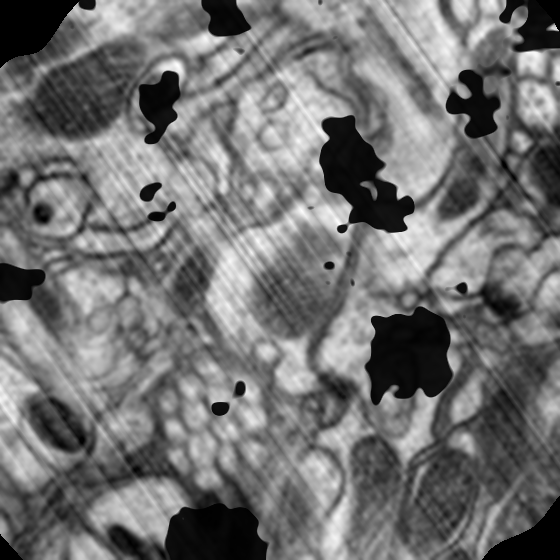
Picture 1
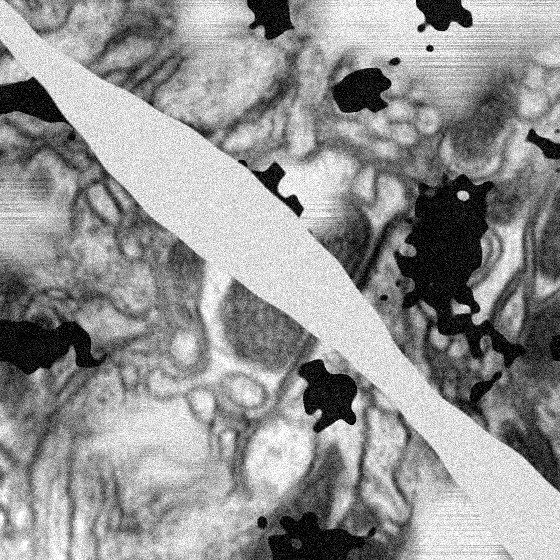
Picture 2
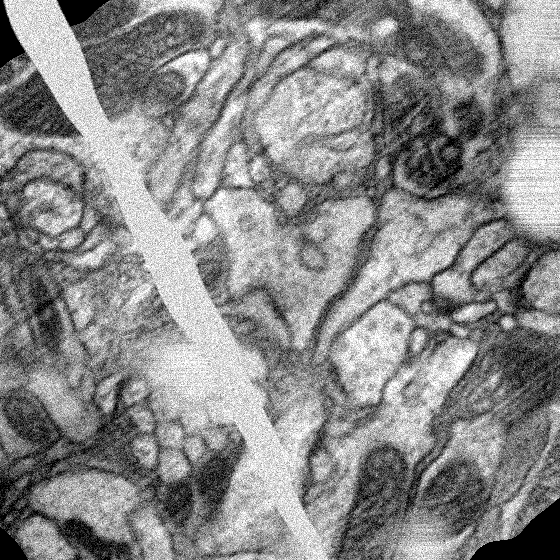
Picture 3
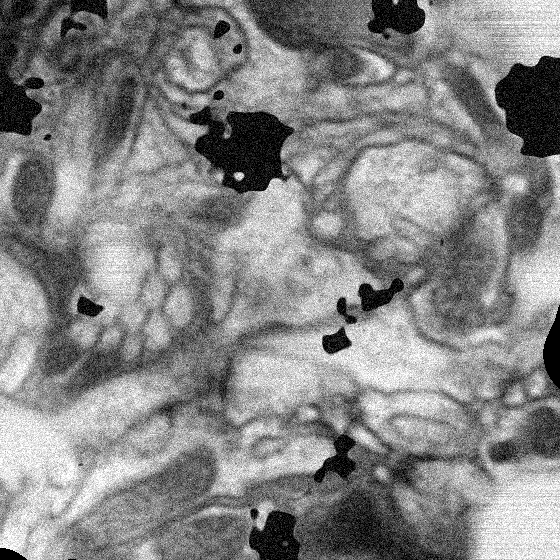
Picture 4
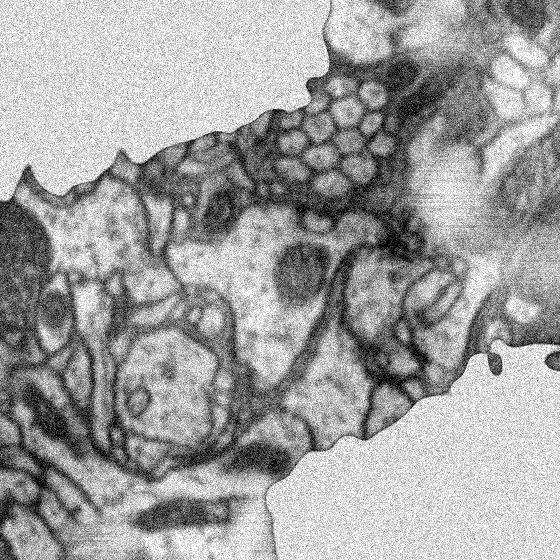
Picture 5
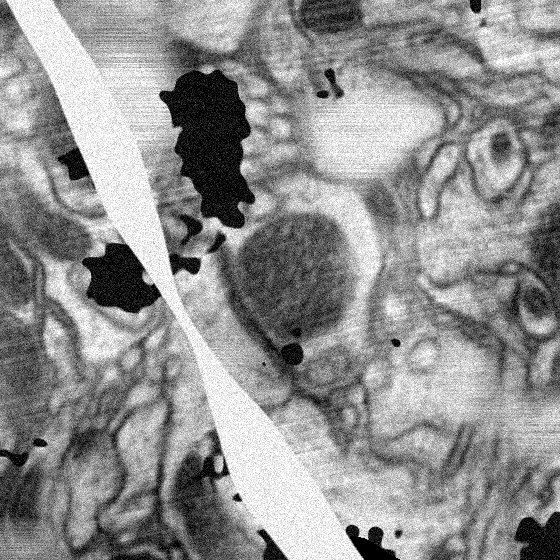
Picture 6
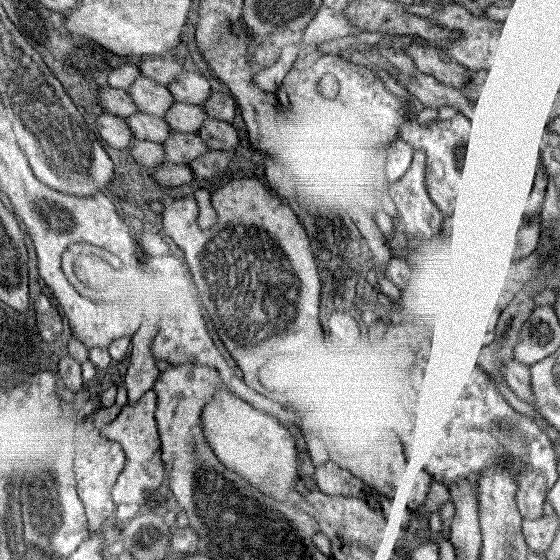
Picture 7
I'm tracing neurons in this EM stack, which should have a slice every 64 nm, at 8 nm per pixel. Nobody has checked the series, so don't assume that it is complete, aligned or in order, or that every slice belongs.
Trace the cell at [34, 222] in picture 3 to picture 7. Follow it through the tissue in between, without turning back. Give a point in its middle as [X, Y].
[454, 160]

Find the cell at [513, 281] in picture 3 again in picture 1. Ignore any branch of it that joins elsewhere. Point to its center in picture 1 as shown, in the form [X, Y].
[465, 268]

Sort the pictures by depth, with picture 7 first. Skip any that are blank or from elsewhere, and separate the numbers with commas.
7, 2, 6, 1, 5, 4, 3

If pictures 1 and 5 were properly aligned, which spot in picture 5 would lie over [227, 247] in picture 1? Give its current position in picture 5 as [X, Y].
[219, 263]

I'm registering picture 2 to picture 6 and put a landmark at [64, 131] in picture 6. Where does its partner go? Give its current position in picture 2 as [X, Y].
[486, 107]

